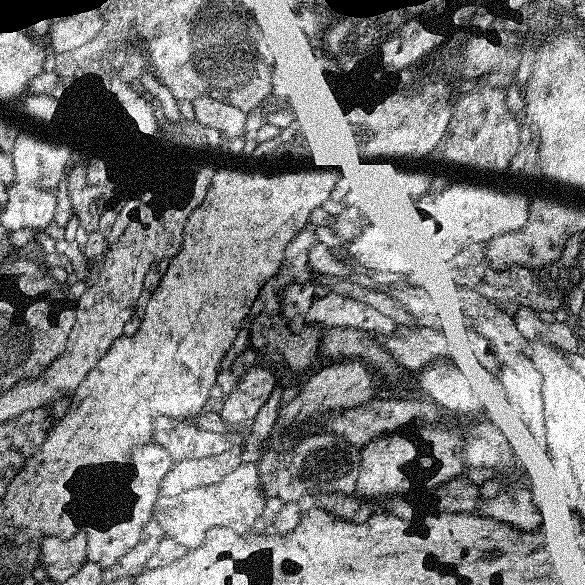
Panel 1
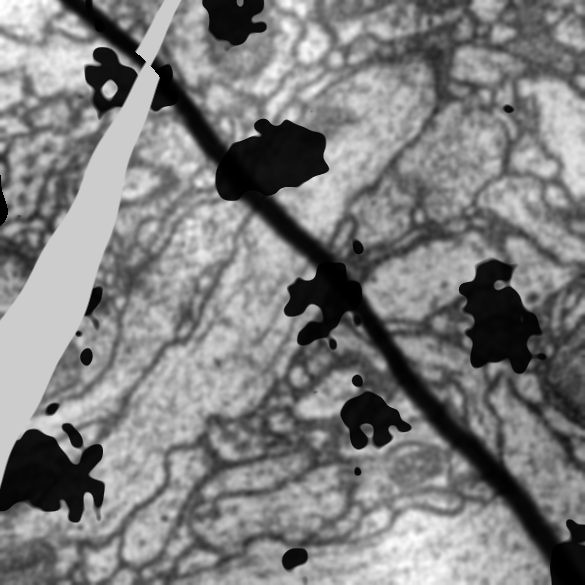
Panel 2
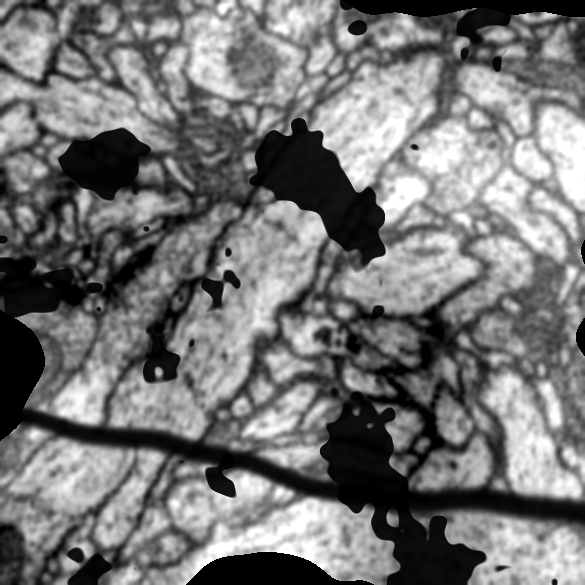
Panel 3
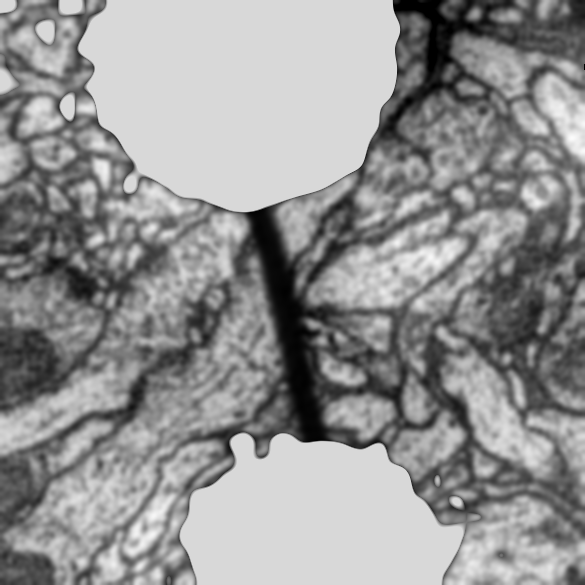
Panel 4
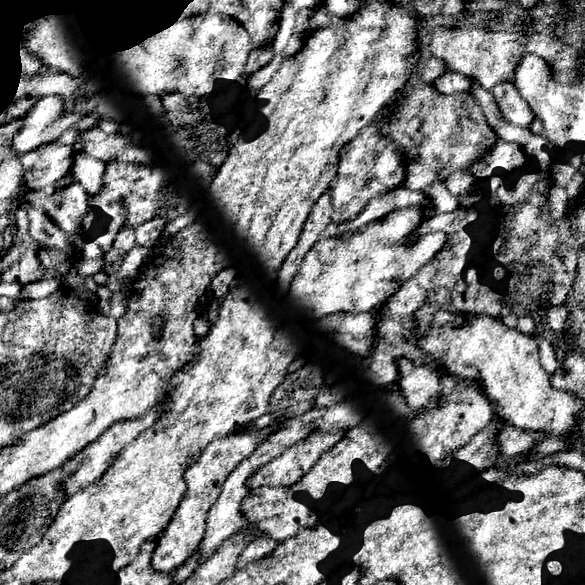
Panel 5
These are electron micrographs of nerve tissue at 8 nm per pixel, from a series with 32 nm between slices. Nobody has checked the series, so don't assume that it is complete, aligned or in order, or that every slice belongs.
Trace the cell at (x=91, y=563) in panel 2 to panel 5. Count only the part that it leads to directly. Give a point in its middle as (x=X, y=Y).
(x=136, y=582)

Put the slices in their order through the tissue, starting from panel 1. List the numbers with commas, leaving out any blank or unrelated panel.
1, 2, 3, 4, 5

